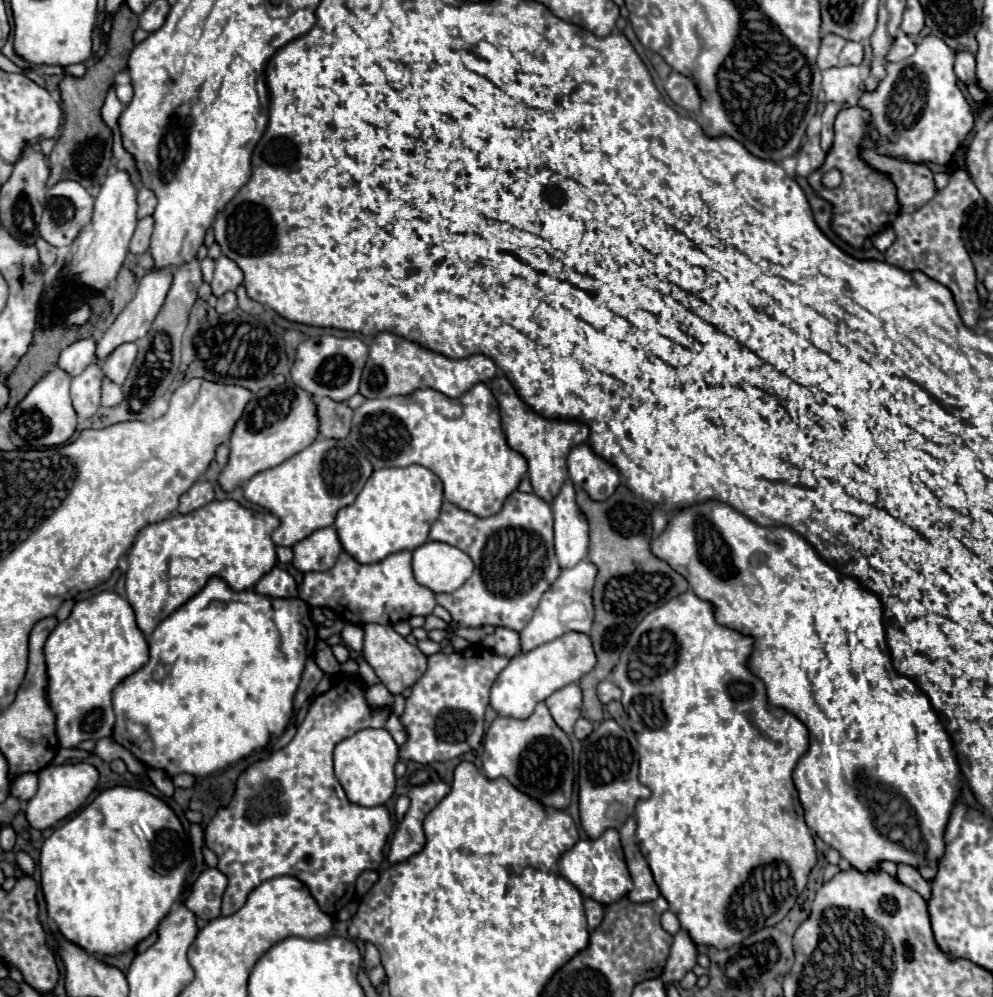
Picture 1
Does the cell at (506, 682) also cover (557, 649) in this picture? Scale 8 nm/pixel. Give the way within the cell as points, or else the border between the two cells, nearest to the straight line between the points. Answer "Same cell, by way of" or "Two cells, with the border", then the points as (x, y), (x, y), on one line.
Same cell, by way of (509, 688), (542, 669)

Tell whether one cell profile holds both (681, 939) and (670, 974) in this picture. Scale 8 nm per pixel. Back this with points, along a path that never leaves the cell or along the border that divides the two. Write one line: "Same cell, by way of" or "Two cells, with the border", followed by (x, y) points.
Same cell, by way of (676, 957)

